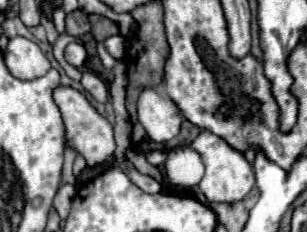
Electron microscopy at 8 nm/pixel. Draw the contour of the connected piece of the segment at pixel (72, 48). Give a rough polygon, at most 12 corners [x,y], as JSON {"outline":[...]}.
{"outline":[[70,42],[66,46],[66,62],[84,68],[86,48]]}

